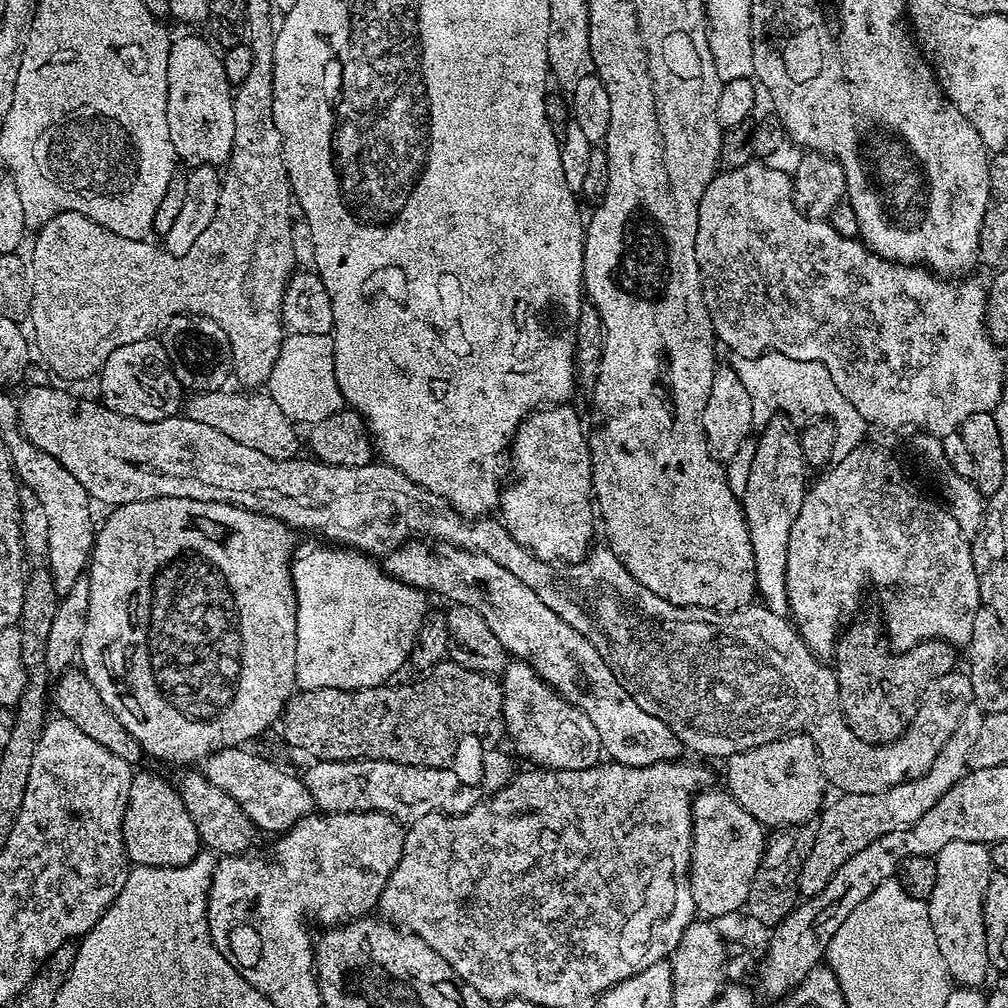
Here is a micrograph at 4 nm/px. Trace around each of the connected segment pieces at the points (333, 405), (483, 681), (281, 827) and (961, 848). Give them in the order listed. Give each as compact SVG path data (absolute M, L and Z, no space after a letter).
M285 335L280 342L274 368L268 375L266 392L274 402L278 402L278 410L297 425L311 426L341 411L345 403L334 378L331 335Z
M447 658L433 665L423 673L421 680L416 680L413 684L400 684L397 688L392 688L388 684L379 684L376 688L354 688L347 692L341 688L313 688L311 690L293 691L289 700L284 701L284 709L280 712L278 721L279 739L285 745L297 748L300 752L312 756L313 761L317 760L385 760L386 762L398 762L406 766L418 766L419 768L442 768L453 763L456 742L460 736L466 734L484 734L489 728L498 734L504 732L504 689L491 676L483 676L481 672L470 670L466 666L458 666L454 661Z
M247 747L223 748L205 756L202 771L206 779L214 782L218 790L226 790L234 802L251 818L261 833L283 834L292 828L303 816L313 811L314 805L310 794L304 789L299 775L291 776L279 768L279 763L262 758Z
M955 840L942 846L942 850L936 853L934 859L936 861L936 881L932 895L928 897L926 903L930 926L938 942L938 954L942 954L942 962L946 966L948 975L957 985L966 988L980 988L983 985L983 980L987 978L988 972L990 973L984 919L982 918L984 881L986 879L984 867L987 869L990 864L989 849L978 842Z

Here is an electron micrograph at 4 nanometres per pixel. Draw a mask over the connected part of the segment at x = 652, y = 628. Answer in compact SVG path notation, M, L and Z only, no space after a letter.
M32 388L24 397L20 396L18 401L20 428L26 438L38 449L44 450L46 454L50 454L52 458L56 458L70 474L74 474L75 478L78 478L78 482L85 487L85 490L87 490L91 499L95 501L97 505L100 503L108 504L107 506L115 506L118 504L129 504L130 502L153 500L154 498L217 500L223 504L236 504L238 507L245 508L251 512L261 512L263 516L280 520L283 524L288 525L289 528L299 530L301 533L303 533L302 531L321 532L321 534L328 539L325 541L331 542L336 546L343 546L348 550L355 550L360 554L367 554L372 558L386 557L390 555L394 549L400 547L402 541L405 539L404 532L400 529L401 520L401 522L412 531L412 534L431 533L433 537L439 538L445 544L453 544L455 548L465 547L469 548L472 552L481 552L482 555L489 556L494 562L498 562L498 566L502 566L508 570L510 574L514 574L514 578L518 578L518 582L522 582L522 586L528 586L530 590L538 596L539 601L541 601L543 605L550 606L550 610L554 610L554 614L558 614L558 618L562 618L562 622L566 622L566 626L574 626L574 630L578 630L578 634L582 634L582 638L589 640L594 646L594 650L598 650L598 654L606 662L606 666L610 666L614 678L618 678L622 690L626 690L626 694L630 694L630 698L634 698L634 702L638 702L638 706L642 706L642 710L646 710L646 714L654 714L654 718L666 722L666 726L670 726L670 730L679 738L681 745L683 745L687 751L689 748L690 751L701 752L704 756L721 756L721 758L727 758L736 752L745 752L751 748L762 746L771 740L778 740L785 734L799 734L807 736L808 739L811 740L812 745L815 746L816 754L820 757L820 770L824 773L825 781L827 781L831 787L833 784L834 787L840 788L836 790L844 794L874 794L875 792L884 792L887 788L893 788L895 784L901 784L903 780L916 780L919 776L924 775L938 754L938 750L942 748L946 738L948 738L954 730L954 726L958 726L958 722L964 717L964 712L973 703L972 687L970 686L970 678L968 677L967 671L953 670L947 672L939 676L937 680L932 680L928 683L927 687L920 693L920 704L916 707L916 713L912 715L912 720L908 723L908 728L897 740L891 740L888 744L868 744L864 740L859 740L859 738L849 730L848 723L844 721L844 716L840 713L840 697L838 695L833 669L831 667L823 668L823 666L820 665L823 663L821 663L817 657L813 656L812 651L810 651L810 649L805 646L803 640L801 640L799 633L796 632L789 623L786 623L786 620L784 624L784 620L780 617L780 614L777 614L766 606L759 606L760 608L756 608L757 606L749 606L739 608L733 612L712 612L708 608L693 608L677 603L668 604L665 600L658 598L653 592L646 590L637 580L633 579L631 574L618 562L616 556L613 555L607 546L600 546L600 548L593 547L588 555L583 556L581 560L568 562L563 566L557 566L552 562L538 560L531 553L525 551L520 544L514 542L514 538L510 538L510 534L504 529L499 519L476 518L469 523L472 525L470 525L468 529L464 529L465 521L451 510L436 512L432 516L431 510L412 493L412 491L414 491L412 481L408 480L397 471L396 468L393 468L389 464L373 462L366 466L330 466L329 464L321 464L320 461L315 458L307 458L308 460L300 460L301 458L274 460L272 458L266 458L266 454L258 454L258 450L250 450L250 446L242 446L240 442L234 442L234 438L226 438L226 434L222 434L222 430L214 430L214 426L206 426L206 422L194 422L187 414L177 414L170 418L162 418L158 422L142 422L138 418L126 418L122 414L110 410L103 402L93 400L94 401L79 400L78 397L71 396L70 393L63 392L60 388Z

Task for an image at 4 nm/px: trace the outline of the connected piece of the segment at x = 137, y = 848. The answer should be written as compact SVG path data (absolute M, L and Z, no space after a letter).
M137 771L132 777L124 815L124 851L129 861L133 865L180 868L193 860L201 848L194 822L190 822L190 814L186 814L186 806L182 806L179 791L152 772Z

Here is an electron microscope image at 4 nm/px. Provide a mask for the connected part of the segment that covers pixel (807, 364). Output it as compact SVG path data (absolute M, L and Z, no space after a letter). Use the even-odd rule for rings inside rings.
M765 352L760 356L735 357L732 367L746 389L750 399L753 425L763 426L779 414L790 416L797 424L805 424L814 419L829 419L834 426L835 438L832 447L832 460L837 461L861 447L868 423L854 409L842 392L834 385L826 366L811 360L787 358L777 352ZM784 412L784 413L780 413ZM788 415L788 416L787 416ZM852 432L852 444L840 444L844 436Z

